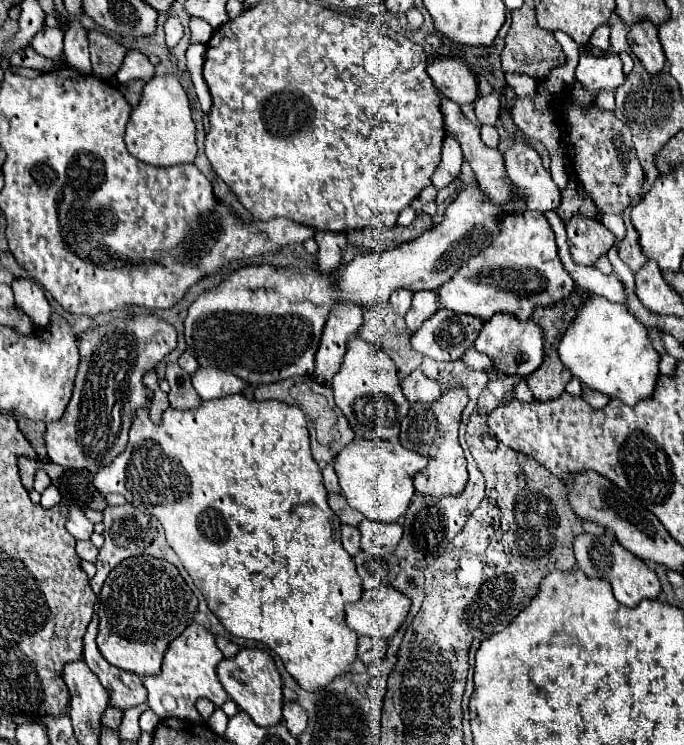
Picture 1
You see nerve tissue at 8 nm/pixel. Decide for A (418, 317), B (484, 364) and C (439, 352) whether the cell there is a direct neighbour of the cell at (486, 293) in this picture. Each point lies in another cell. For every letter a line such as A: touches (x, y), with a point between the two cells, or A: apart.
A: touches (438, 298)
B: apart
C: touches (463, 313)

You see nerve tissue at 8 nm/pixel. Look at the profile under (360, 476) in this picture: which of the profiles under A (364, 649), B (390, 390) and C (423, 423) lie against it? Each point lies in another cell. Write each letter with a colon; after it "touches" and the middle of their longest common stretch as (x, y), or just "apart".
A: apart
B: touches (377, 439)
C: touches (417, 453)

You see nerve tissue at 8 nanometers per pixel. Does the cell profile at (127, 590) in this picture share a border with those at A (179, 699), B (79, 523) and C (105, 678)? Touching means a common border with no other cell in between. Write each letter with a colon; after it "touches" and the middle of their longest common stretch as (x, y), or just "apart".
A: touches (165, 652)
B: apart
C: touches (105, 657)

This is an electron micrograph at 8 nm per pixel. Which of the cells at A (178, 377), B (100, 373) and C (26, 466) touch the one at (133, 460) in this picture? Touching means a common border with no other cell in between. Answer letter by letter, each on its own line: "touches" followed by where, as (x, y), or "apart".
A: touches (185, 408)
B: touches (127, 440)
C: apart

